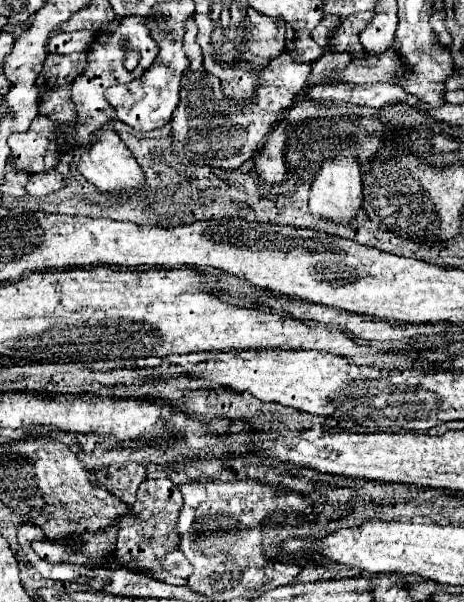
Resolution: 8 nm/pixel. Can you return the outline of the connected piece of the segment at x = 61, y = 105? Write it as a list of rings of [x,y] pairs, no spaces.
[[[86,51],[58,55],[48,53],[38,75],[38,113],[56,125],[76,125],[76,109],[70,101],[72,81],[86,71]]]

